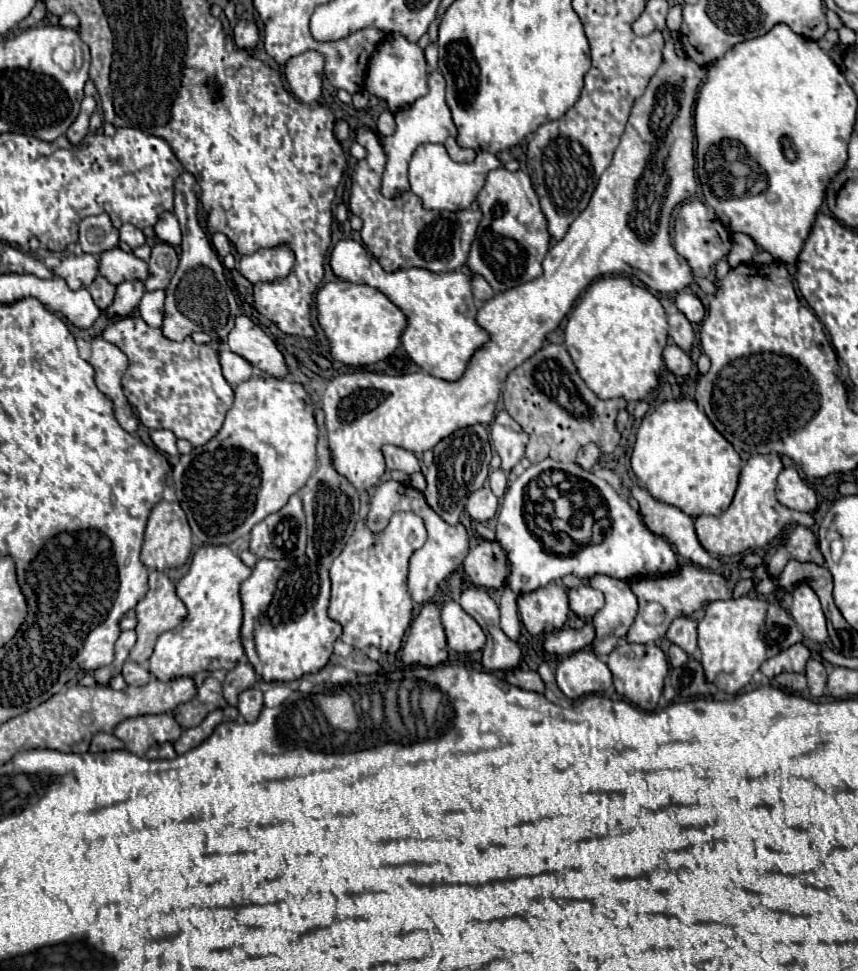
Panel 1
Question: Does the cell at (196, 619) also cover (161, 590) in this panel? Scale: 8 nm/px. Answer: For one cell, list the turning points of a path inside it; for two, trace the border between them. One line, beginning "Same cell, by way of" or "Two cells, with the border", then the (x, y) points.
Two cells, with the border (147, 666), (150, 655), (153, 653), (156, 639), (162, 633), (175, 629), (186, 619), (187, 609), (182, 600), (176, 595), (175, 579)

